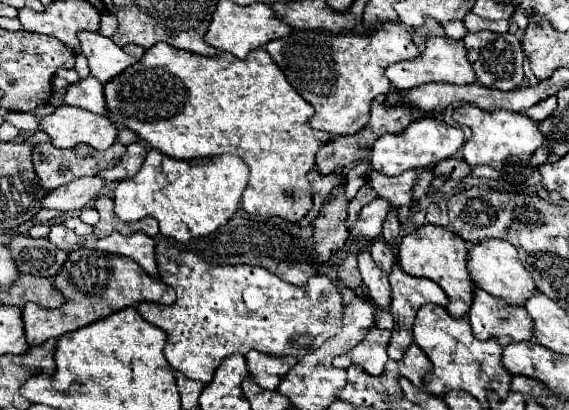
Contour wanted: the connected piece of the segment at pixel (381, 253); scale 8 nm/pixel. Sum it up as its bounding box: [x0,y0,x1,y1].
[370,240,396,272]

